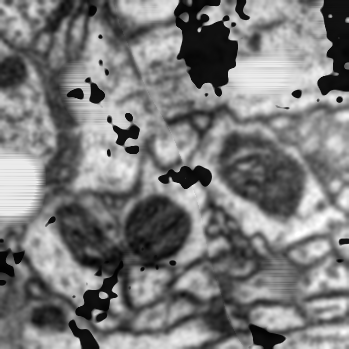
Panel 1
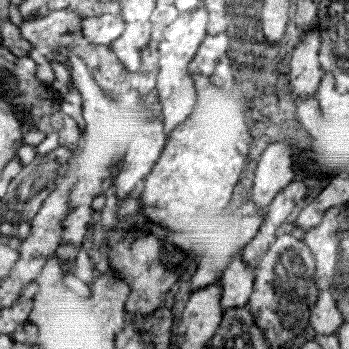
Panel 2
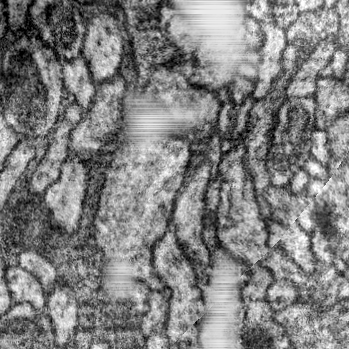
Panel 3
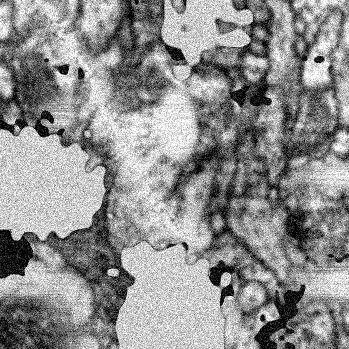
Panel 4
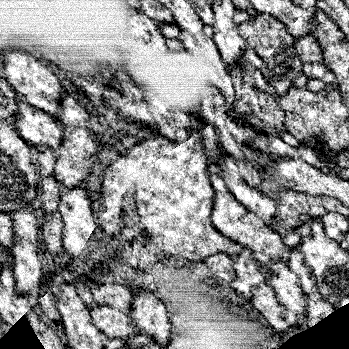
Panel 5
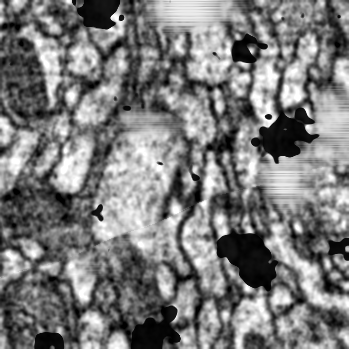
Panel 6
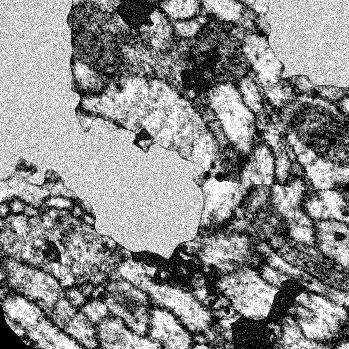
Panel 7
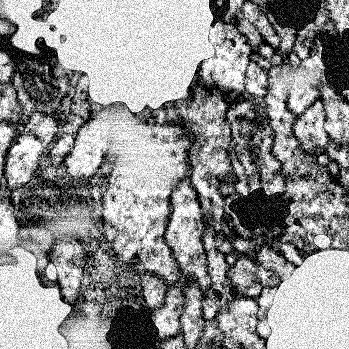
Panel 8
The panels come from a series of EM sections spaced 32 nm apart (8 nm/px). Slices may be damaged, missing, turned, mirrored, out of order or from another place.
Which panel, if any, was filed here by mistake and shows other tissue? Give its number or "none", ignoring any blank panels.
1

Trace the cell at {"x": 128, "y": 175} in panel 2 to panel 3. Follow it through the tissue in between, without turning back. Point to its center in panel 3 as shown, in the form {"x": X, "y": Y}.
{"x": 188, "y": 211}

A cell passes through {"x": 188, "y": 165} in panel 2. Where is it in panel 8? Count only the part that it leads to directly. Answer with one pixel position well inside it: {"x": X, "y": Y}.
{"x": 137, "y": 205}

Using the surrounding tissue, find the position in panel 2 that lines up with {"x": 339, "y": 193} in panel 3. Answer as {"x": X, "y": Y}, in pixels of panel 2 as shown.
{"x": 38, "y": 108}

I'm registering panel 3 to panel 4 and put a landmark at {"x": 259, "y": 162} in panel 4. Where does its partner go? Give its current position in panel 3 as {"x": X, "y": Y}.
{"x": 243, "y": 178}

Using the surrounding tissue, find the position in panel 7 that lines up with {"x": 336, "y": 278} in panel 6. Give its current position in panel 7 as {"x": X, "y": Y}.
{"x": 16, "y": 206}

